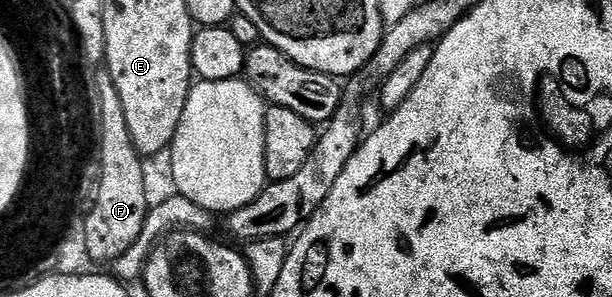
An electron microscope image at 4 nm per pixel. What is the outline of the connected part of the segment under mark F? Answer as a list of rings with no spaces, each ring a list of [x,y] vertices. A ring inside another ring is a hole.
[[[108,72],[98,74],[98,95],[95,98],[101,114],[105,118],[104,134],[104,180],[101,181],[101,193],[92,199],[93,210],[84,214],[86,245],[90,257],[95,263],[112,263],[124,255],[143,229],[145,214],[150,210],[144,194],[143,158],[131,143],[131,135],[127,131],[127,119],[123,119],[123,103],[119,103],[119,95],[113,86]]]

